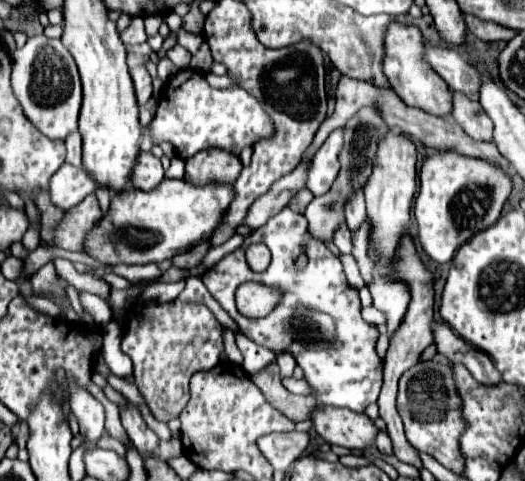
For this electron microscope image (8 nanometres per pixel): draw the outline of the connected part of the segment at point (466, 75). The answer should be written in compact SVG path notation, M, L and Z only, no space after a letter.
M426 47L424 61L448 83L452 91L460 91L470 99L478 99L478 73L458 51L446 47Z

